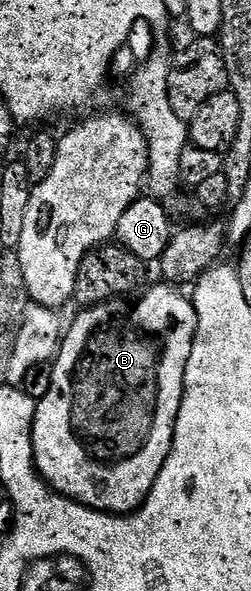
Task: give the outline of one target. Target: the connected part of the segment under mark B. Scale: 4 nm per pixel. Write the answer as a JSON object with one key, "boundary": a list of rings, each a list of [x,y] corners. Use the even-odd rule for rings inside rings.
{"boundary":[[[158,284],[154,289],[146,288],[136,298],[138,301],[133,306],[129,306],[128,300],[125,299],[110,299],[99,305],[82,308],[81,314],[70,325],[68,322],[57,356],[52,362],[51,391],[47,391],[47,395],[43,395],[43,399],[37,402],[37,410],[33,416],[33,463],[37,466],[37,472],[41,474],[41,478],[59,495],[92,509],[98,509],[102,514],[124,515],[139,509],[147,499],[151,487],[155,487],[155,479],[159,479],[159,471],[163,471],[163,463],[167,463],[167,455],[173,446],[177,416],[185,390],[187,359],[191,359],[191,347],[197,330],[197,312],[192,300],[186,294],[184,297],[181,294],[183,292],[170,284]]]}

